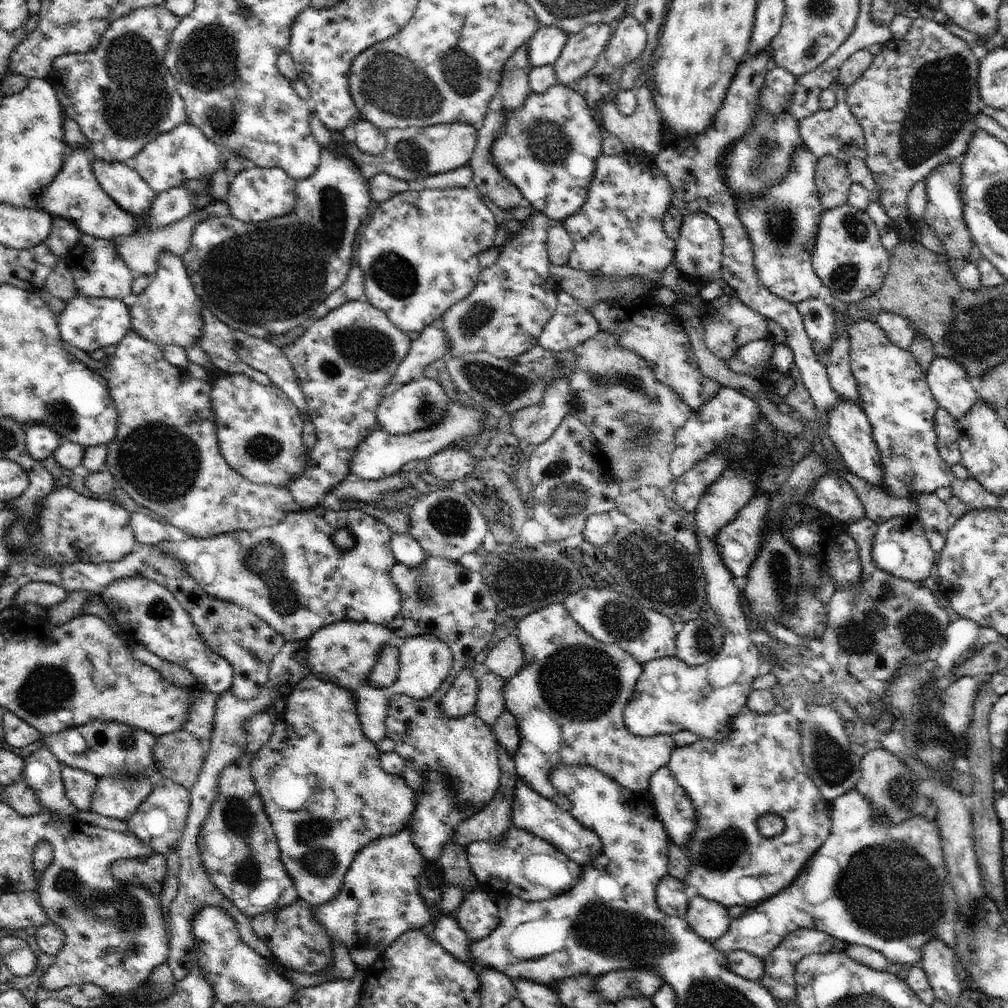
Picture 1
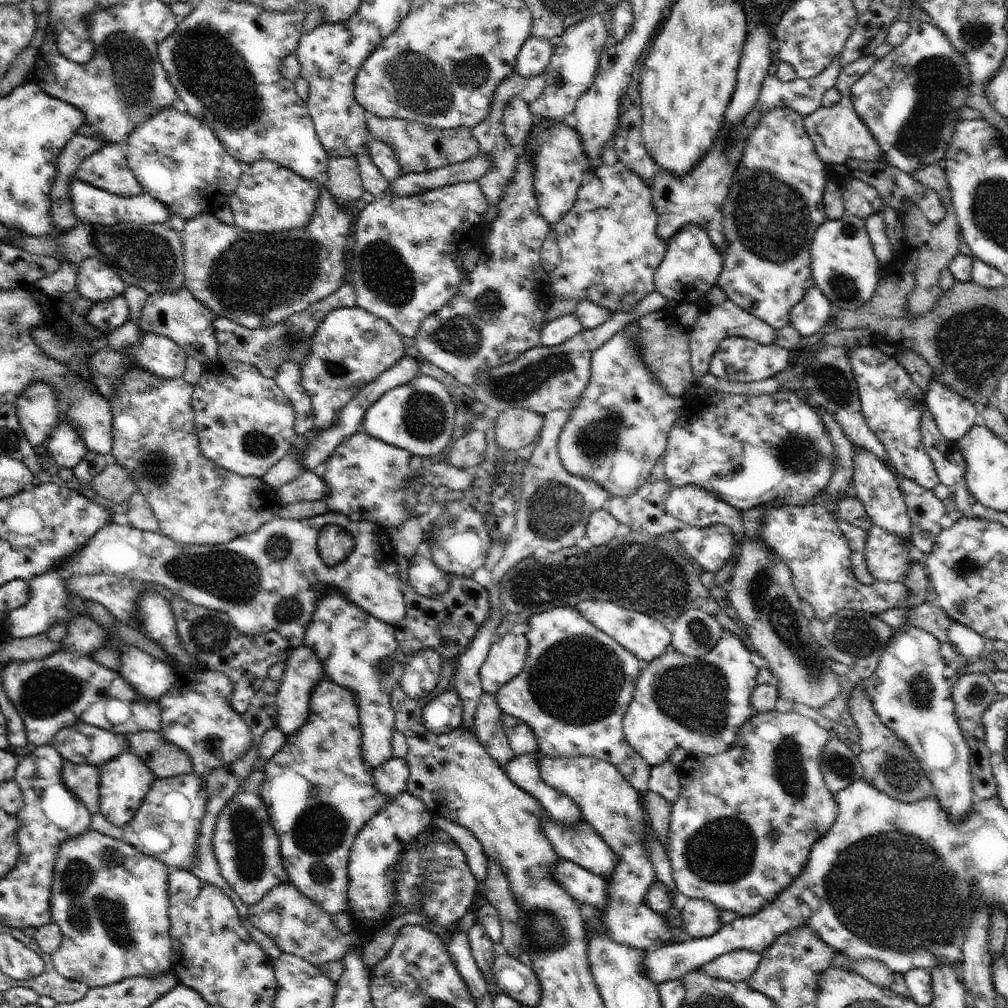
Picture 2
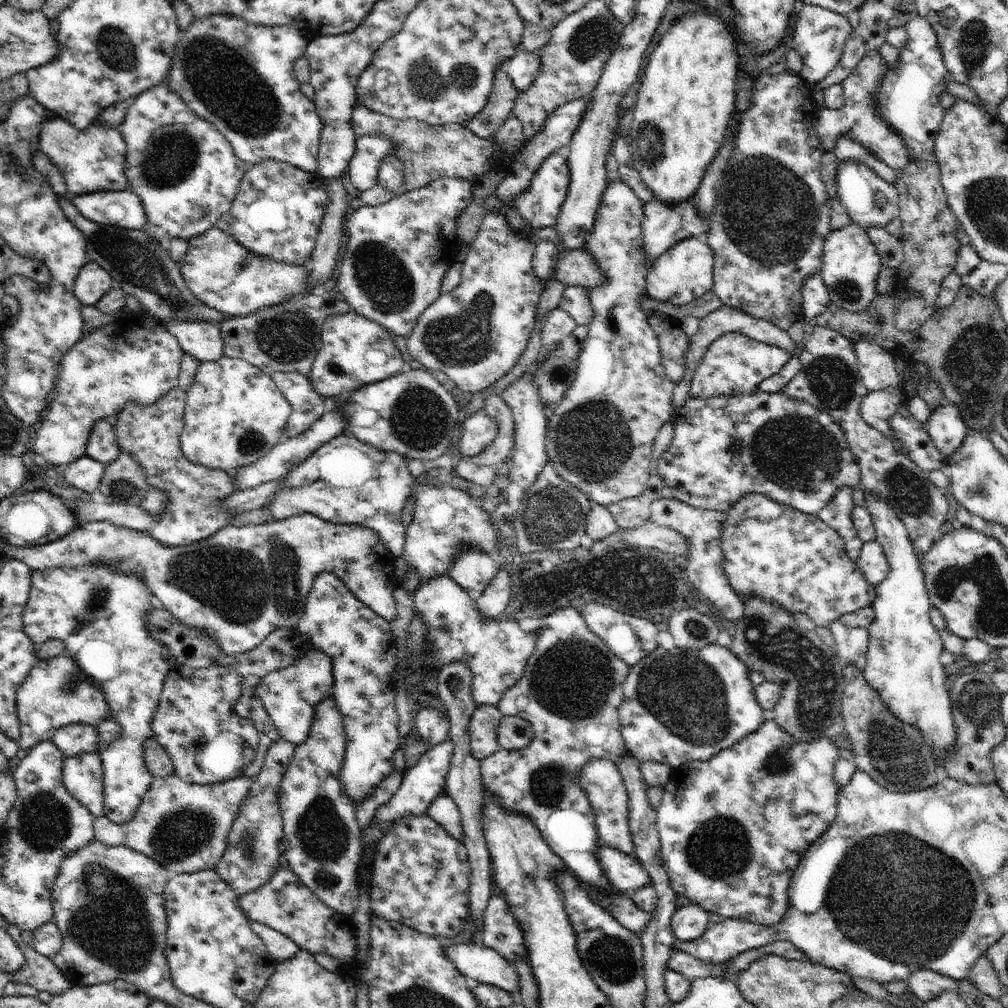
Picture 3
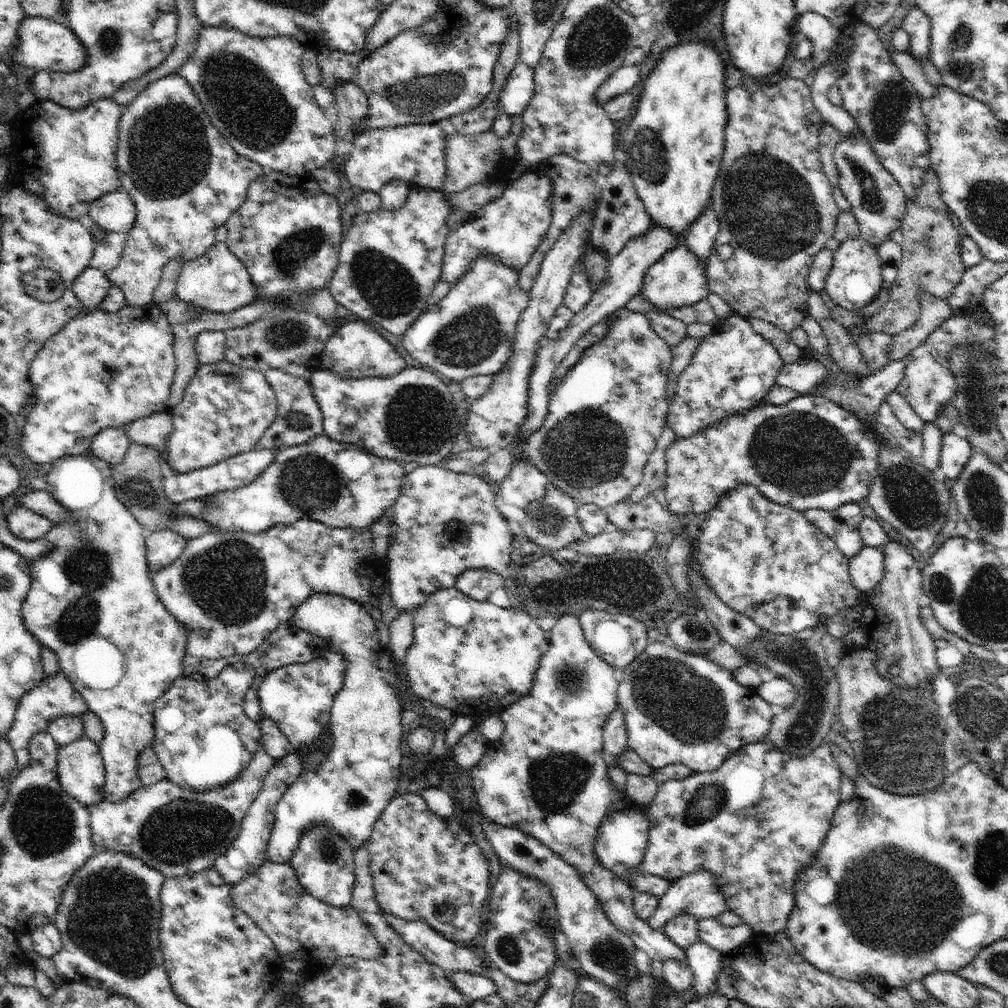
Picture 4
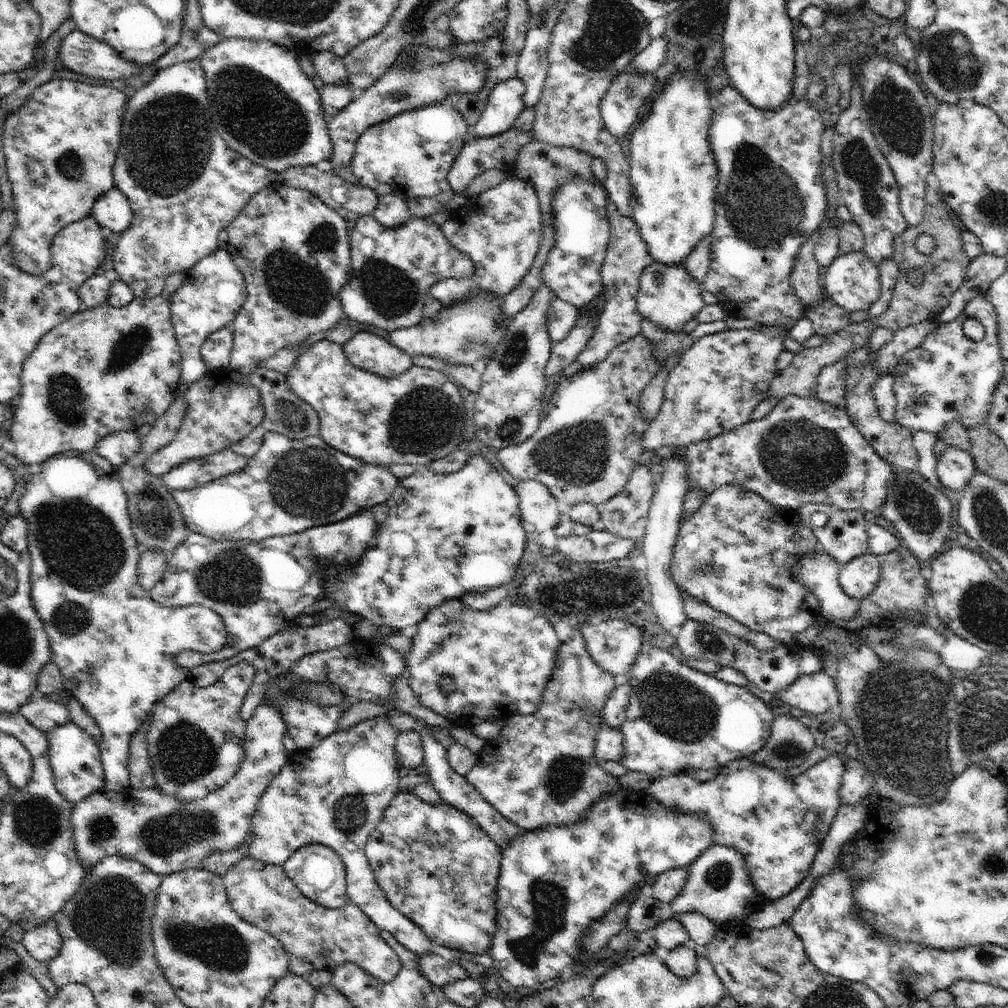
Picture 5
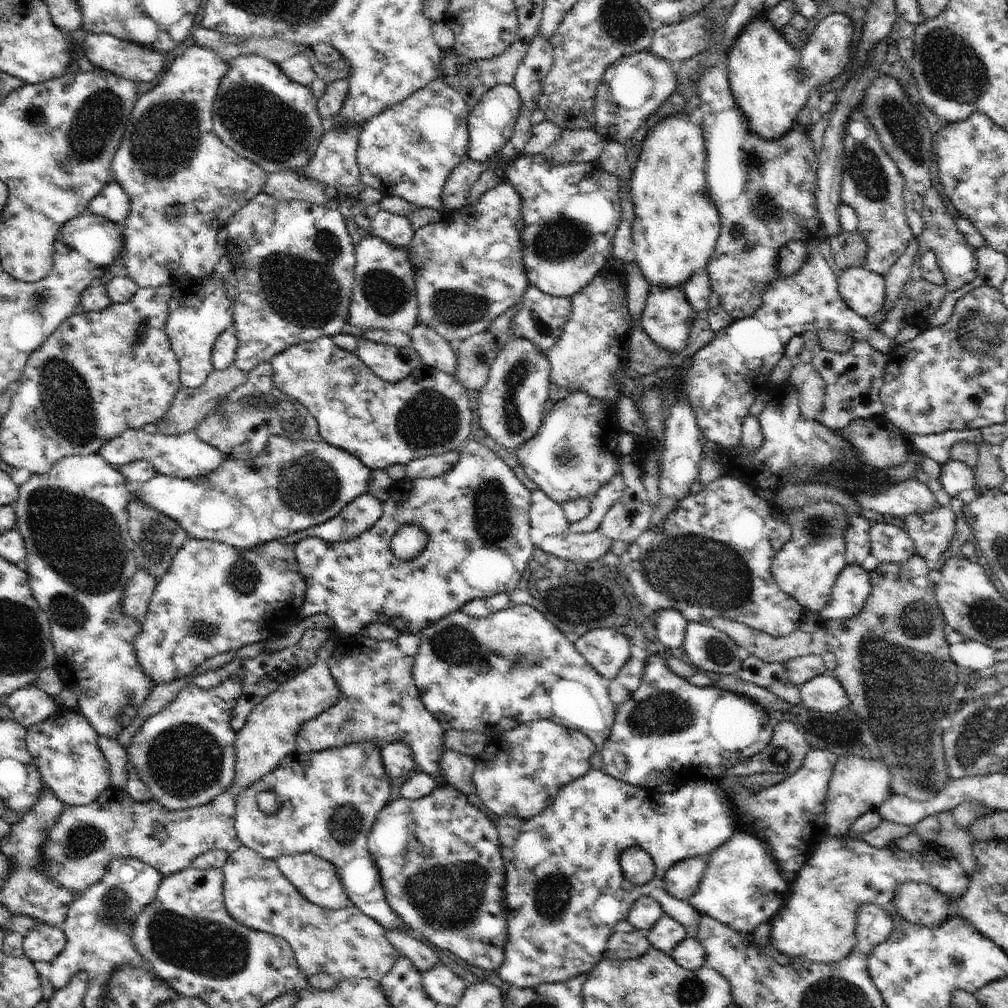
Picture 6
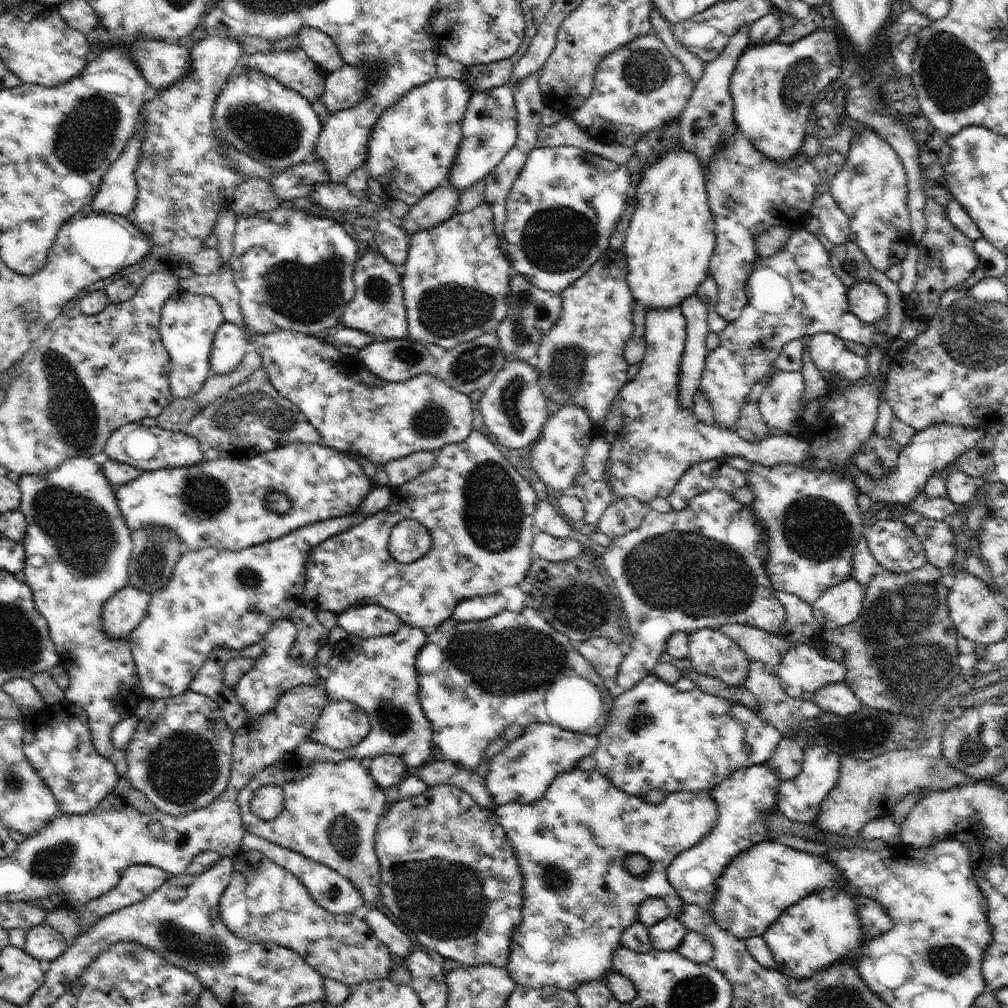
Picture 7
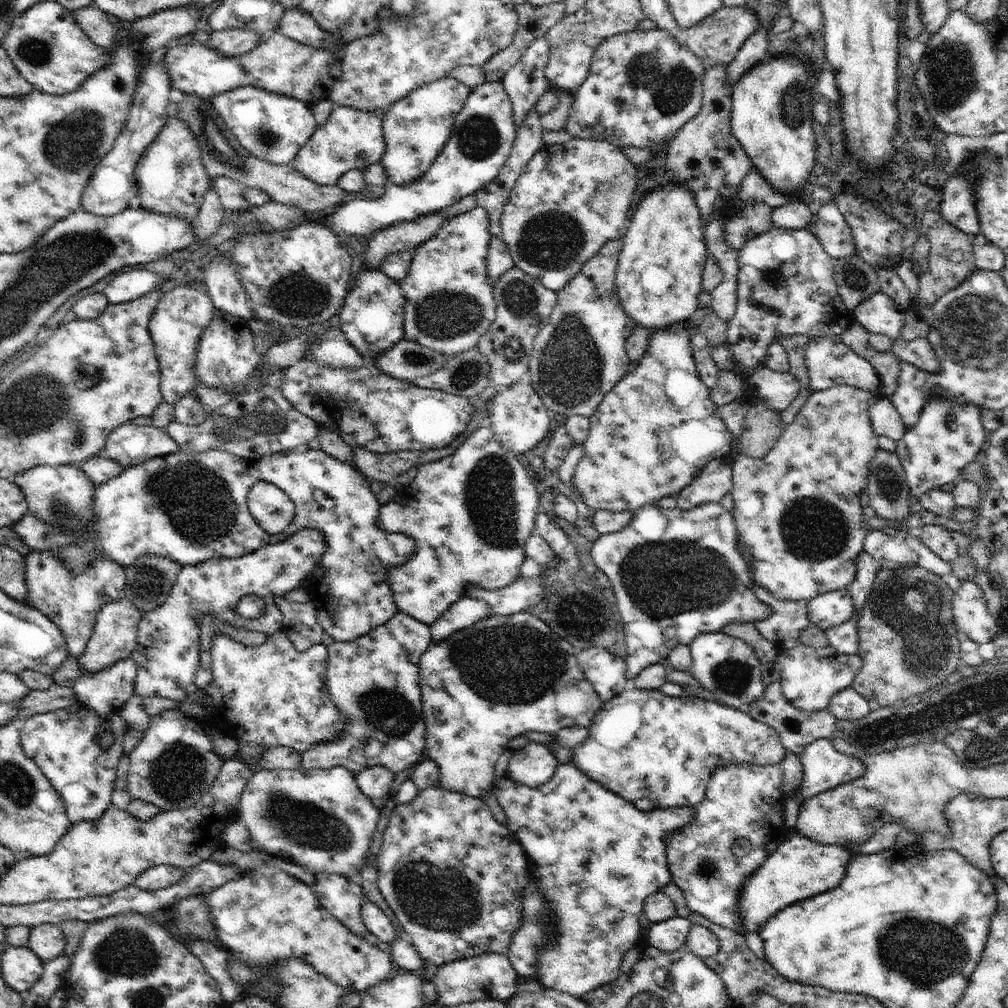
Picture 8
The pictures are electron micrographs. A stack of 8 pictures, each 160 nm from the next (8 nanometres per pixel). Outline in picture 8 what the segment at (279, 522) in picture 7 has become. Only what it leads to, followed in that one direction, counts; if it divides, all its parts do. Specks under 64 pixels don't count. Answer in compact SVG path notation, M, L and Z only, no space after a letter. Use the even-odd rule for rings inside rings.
M310 448L298 454L266 453L251 457L239 457L214 449L201 453L179 451L174 455L149 460L143 465L128 467L120 476L97 487L93 498L97 522L93 523L92 529L87 529L86 535L47 525L30 512L14 523L11 529L31 551L50 549L75 575L84 572L87 564L95 559L96 551L104 551L105 555L110 555L125 568L144 553L173 558L181 566L197 565L212 557L236 558L256 552L264 546L284 542L306 528L320 530L326 538L326 552L320 556L312 579L303 584L316 608L318 626L335 641L353 642L386 624L399 612L392 598L386 572L407 564L417 552L414 538L403 533L384 532L376 526L381 505L370 489L371 483L352 463L340 462L321 449ZM259 481L279 484L296 507L290 526L276 536L267 534L256 524L247 505L249 490Z

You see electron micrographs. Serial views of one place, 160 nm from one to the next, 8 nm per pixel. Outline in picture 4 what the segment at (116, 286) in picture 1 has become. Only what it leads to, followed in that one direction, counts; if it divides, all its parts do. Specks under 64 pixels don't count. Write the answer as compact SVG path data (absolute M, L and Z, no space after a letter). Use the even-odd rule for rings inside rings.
M87 267L74 281L73 291L84 309L96 310L112 285L105 273L99 269Z

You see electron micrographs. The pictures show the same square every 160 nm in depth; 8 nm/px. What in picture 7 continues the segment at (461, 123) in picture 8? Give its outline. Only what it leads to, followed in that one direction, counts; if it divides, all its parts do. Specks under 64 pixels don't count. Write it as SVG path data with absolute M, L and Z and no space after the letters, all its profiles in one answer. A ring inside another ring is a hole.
M506 84L473 94L467 104L461 131L463 139L446 182L460 192L484 179L515 143L517 110L513 89Z

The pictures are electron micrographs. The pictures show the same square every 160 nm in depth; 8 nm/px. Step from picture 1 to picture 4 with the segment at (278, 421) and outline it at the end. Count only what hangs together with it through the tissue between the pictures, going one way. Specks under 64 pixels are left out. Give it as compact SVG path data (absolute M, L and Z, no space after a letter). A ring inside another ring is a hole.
M226 359L212 364L201 364L186 387L183 399L171 409L173 433L168 439L168 473L187 473L257 449L264 432L276 420L278 401L274 389L265 379L265 373L256 369L238 367Z

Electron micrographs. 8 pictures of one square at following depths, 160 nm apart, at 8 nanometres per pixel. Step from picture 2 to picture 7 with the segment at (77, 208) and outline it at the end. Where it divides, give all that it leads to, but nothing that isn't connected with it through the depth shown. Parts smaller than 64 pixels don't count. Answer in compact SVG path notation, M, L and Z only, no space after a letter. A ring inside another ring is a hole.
M140 110L137 132L128 141L120 158L116 159L116 162L104 175L100 188L89 206L96 214L113 214L126 217L134 210L138 194L134 173L144 138L144 121Z

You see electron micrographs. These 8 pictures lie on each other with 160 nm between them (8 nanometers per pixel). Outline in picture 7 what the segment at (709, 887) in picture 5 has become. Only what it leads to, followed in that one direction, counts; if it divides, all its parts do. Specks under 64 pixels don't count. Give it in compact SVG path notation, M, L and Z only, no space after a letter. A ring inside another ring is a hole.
M770 839L756 843L734 857L715 883L716 890L710 912L713 914L716 924L719 924L726 932L732 933L736 938L744 940L763 936L784 910L802 900L806 895L823 888L845 885L840 869L826 856L811 855Z

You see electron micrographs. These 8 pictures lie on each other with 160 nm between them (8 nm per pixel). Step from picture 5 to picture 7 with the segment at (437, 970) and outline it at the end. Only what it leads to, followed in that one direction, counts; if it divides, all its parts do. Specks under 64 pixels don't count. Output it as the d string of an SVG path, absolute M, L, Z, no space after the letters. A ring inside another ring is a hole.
M366 906L357 910L357 914L367 920L369 927L375 932L380 942L387 946L391 954L407 959L412 954L412 937L396 926L384 913L378 909L369 909Z

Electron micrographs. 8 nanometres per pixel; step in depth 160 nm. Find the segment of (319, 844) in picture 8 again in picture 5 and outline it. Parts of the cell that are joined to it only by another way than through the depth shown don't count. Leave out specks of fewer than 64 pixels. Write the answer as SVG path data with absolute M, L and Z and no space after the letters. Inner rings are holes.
M385 714L363 720L348 730L334 731L314 752L308 750L306 754L306 750L298 750L287 757L286 764L280 769L278 776L272 779L256 805L247 844L250 857L271 865L283 865L299 848L309 844L329 846L344 861L348 903L355 904L379 929L388 931L400 944L420 956L434 953L437 945L428 938L420 926L390 904L376 882L374 871L365 853L368 837L380 822L392 799L400 792L399 758L395 747L400 733Z

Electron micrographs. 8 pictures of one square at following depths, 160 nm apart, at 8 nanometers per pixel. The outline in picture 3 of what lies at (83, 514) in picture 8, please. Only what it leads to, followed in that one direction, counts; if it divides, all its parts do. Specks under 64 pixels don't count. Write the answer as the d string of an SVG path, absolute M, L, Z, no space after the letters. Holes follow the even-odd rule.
M84 455L76 462L60 469L60 472L66 474L64 476L65 482L91 494L99 489L100 479L106 467L107 464L101 463L91 456ZM94 564L82 568L37 569L31 576L23 631L39 646L50 639L66 643L63 655L72 657L105 690L111 716L123 728L119 739L99 753L103 766L103 811L109 821L125 825L133 819L154 780L148 770L144 739L152 737L151 720L172 667L164 661L164 644L145 627L147 612L157 605L151 589L136 573L116 573Z

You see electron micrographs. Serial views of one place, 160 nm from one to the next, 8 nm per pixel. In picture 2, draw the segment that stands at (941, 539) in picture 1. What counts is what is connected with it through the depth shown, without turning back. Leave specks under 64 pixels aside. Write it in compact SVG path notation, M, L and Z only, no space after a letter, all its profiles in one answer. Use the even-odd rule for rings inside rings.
M896 478L903 492L907 513L911 520L911 541L916 548L930 554L937 536L943 530L940 518L946 513L944 504L933 490L919 485L915 480Z

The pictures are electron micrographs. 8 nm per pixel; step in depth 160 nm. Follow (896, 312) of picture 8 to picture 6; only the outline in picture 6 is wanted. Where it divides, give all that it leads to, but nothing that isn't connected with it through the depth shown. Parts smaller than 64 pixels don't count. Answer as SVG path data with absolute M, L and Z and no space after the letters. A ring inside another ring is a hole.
M862 267L837 271L837 289L844 304L858 316L869 319L886 302L885 278Z

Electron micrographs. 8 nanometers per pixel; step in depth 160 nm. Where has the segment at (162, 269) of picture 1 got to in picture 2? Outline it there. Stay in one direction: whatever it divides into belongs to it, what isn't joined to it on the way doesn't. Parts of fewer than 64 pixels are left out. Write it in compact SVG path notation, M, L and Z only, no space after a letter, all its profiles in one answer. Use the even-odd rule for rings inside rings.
M184 286L174 292L153 292L149 294L142 308L137 325L144 333L154 333L169 338L175 342L189 357L198 363L207 365L218 359L218 343L212 326L216 316L196 300L192 293Z

